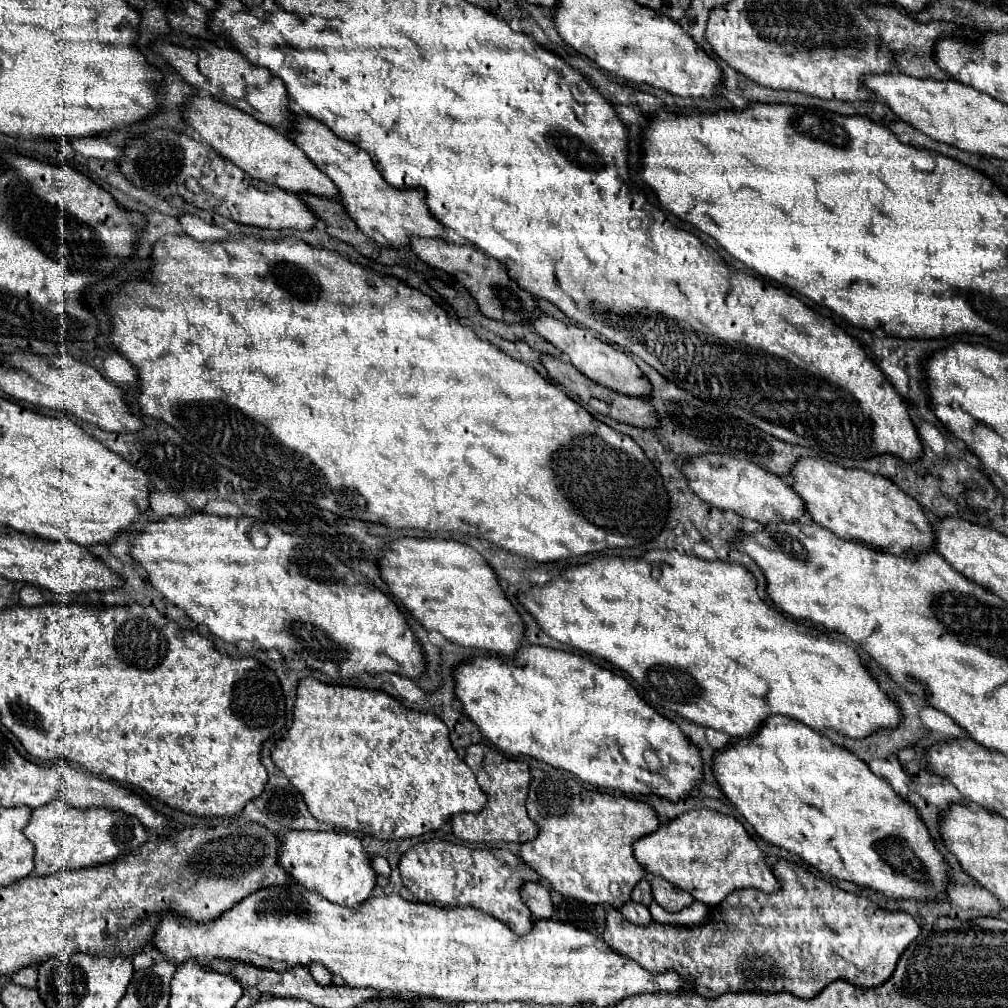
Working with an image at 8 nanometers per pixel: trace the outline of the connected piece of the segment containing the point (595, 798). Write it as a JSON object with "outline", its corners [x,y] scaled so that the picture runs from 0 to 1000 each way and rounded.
{"outline":[[[525,755],[525,759],[527,759],[527,779],[523,791],[523,807],[533,816],[535,826],[531,832],[517,836],[515,842],[517,852],[525,860],[529,860],[537,870],[541,870],[553,886],[561,890],[568,890],[578,896],[606,898],[604,880],[606,876],[612,876],[616,882],[616,894],[622,894],[628,878],[632,878],[632,874],[642,868],[638,860],[630,856],[626,838],[628,834],[632,834],[642,826],[648,826],[648,822],[656,818],[648,801],[640,795],[624,791],[610,791],[594,785],[582,785],[570,773],[564,773],[561,765],[555,765],[547,759],[535,755]]]}

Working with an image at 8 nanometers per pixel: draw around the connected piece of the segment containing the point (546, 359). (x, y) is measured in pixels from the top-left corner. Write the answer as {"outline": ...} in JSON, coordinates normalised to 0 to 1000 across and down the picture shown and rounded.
{"outline":[[[539,352],[539,362],[543,364],[545,372],[564,390],[570,390],[576,398],[584,398],[586,396],[586,388],[582,386],[582,376],[572,364],[568,364],[563,356],[553,356],[547,352]]]}

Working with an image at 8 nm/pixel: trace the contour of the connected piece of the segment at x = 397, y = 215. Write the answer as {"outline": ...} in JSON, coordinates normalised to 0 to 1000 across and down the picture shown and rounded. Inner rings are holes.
{"outline":[[[295,114],[291,140],[307,156],[311,156],[311,162],[322,174],[330,178],[346,215],[364,235],[372,237],[382,245],[404,245],[408,241],[408,235],[424,235],[424,237],[439,235],[439,223],[426,211],[422,189],[418,186],[408,186],[400,189],[388,186],[380,178],[380,174],[372,168],[364,150],[358,150],[356,146],[352,146],[342,138],[336,138],[318,120],[313,120],[305,114]]]}

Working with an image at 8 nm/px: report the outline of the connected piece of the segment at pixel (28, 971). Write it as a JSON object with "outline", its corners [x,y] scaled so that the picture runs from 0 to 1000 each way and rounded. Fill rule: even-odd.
{"outline":[[[29,957],[29,959],[19,961],[17,965],[13,965],[11,971],[13,971],[13,975],[23,977],[23,979],[35,979],[35,973],[37,973],[37,957]]]}

